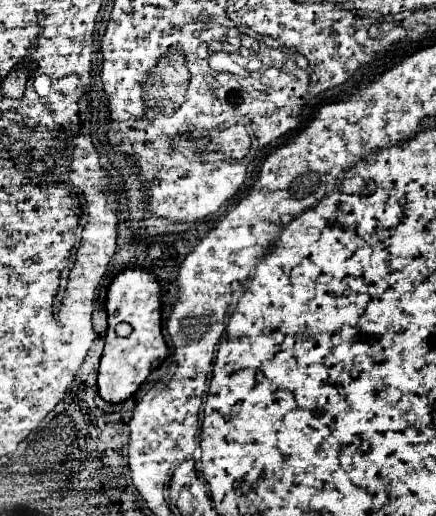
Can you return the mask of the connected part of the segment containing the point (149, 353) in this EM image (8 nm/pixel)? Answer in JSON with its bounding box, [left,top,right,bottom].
[99,268,169,402]

